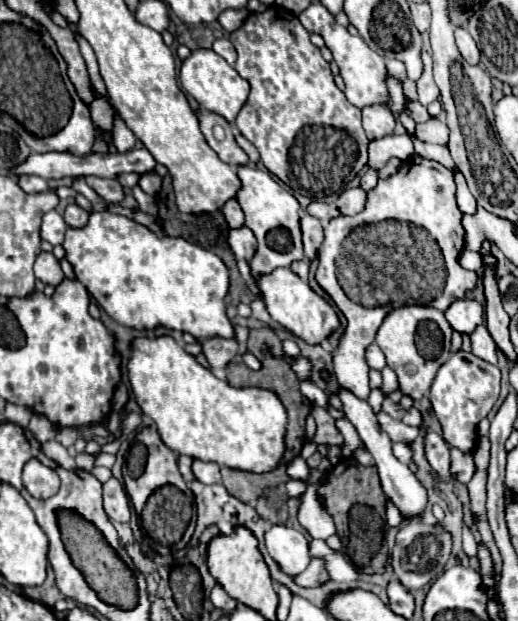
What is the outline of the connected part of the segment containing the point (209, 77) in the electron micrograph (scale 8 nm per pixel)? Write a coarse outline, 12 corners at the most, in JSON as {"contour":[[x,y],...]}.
{"contour":[[194,50],[182,90],[234,122],[250,84],[214,50]]}

